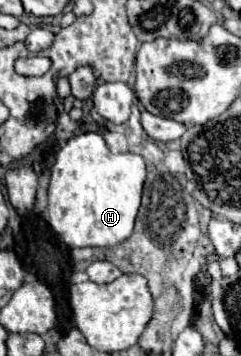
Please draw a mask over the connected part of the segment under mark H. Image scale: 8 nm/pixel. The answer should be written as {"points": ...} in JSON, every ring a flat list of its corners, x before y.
{"points":[[98,133,72,137,58,153,48,185,48,223,70,247,116,247,134,229,146,179,144,159,136,153,110,153]]}

